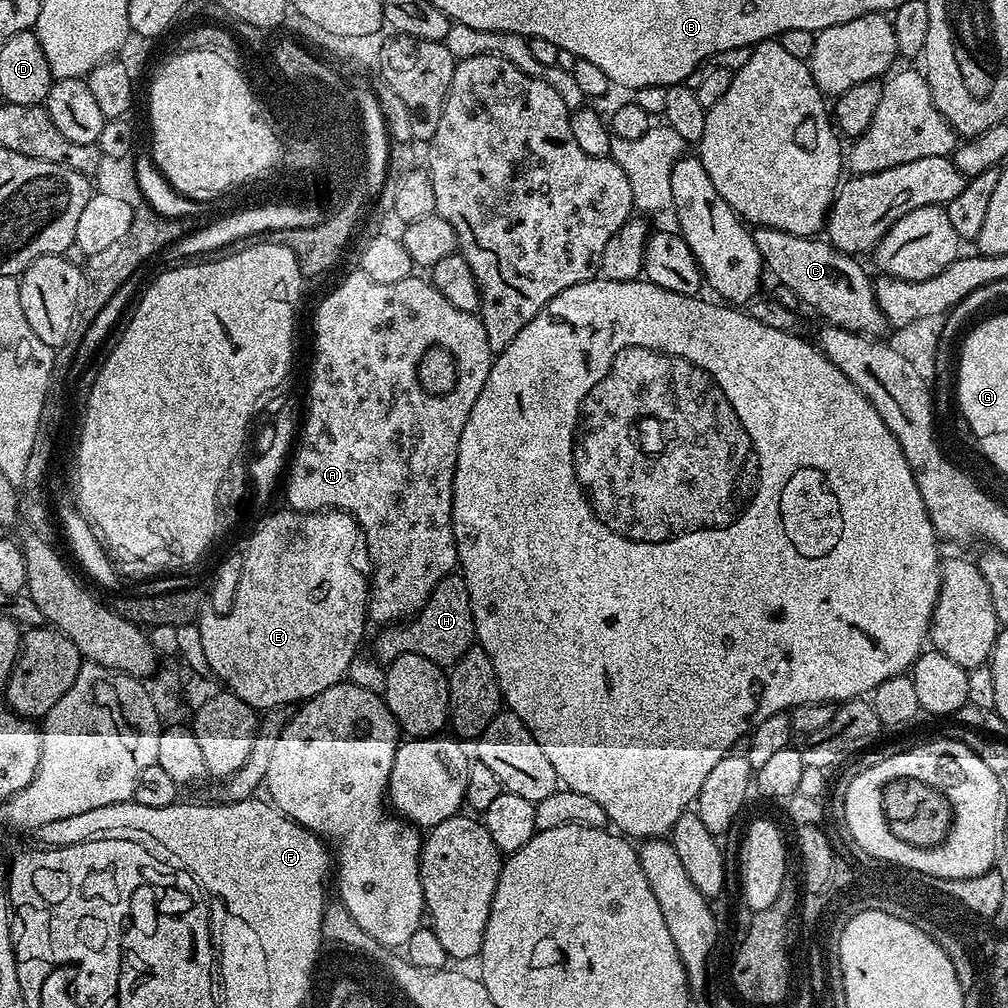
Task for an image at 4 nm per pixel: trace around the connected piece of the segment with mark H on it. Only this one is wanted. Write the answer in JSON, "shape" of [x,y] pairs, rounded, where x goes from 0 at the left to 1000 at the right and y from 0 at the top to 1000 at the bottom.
{"shape":[[[449,569],[438,573],[412,611],[378,622],[374,627],[377,628],[373,631],[371,651],[382,661],[391,658],[399,649],[415,649],[438,661],[452,659],[472,635],[468,598],[459,570]]]}

